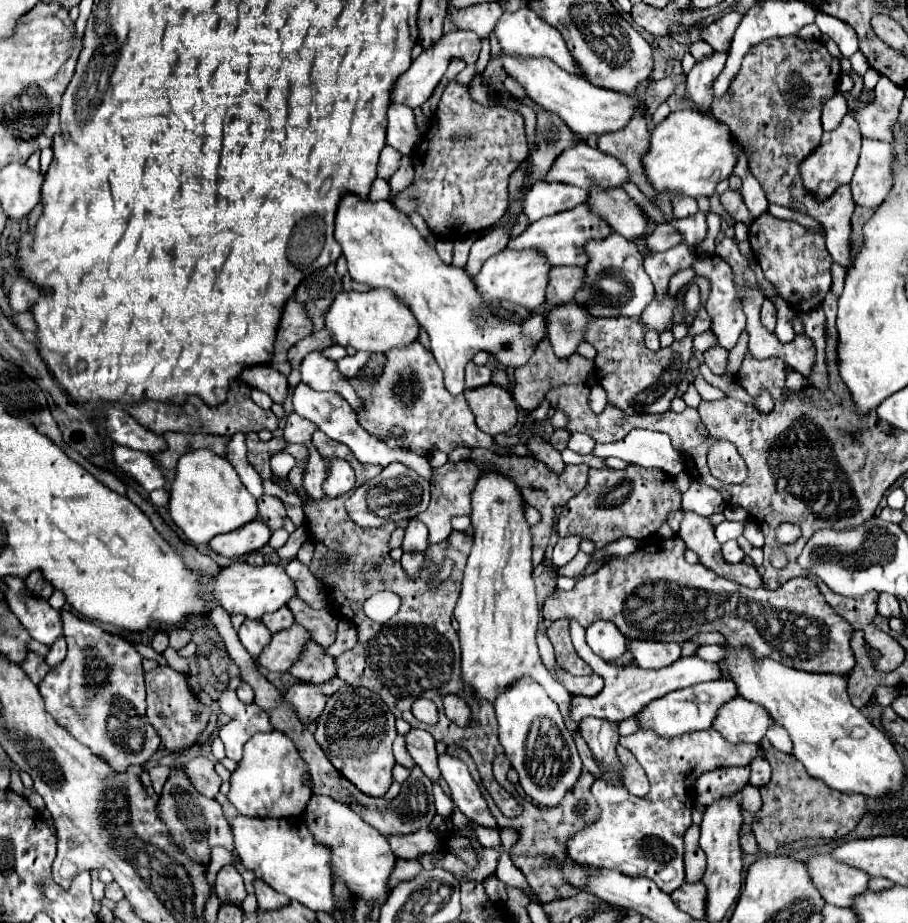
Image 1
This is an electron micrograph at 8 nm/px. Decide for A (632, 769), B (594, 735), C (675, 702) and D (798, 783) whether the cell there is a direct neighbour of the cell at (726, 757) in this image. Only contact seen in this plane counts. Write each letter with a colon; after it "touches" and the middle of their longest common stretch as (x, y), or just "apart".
A: touches (642, 769)
B: touches (612, 784)
C: touches (673, 737)
D: touches (762, 749)

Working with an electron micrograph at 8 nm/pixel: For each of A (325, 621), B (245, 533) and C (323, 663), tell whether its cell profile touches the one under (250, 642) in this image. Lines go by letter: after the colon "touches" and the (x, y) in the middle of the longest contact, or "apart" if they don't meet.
A: apart
B: apart
C: apart

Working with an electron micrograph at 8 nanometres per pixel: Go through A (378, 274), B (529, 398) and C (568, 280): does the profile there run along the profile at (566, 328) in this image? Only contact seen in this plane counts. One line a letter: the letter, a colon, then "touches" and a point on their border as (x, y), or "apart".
A: touches (545, 324)
B: touches (554, 350)
C: touches (562, 304)

